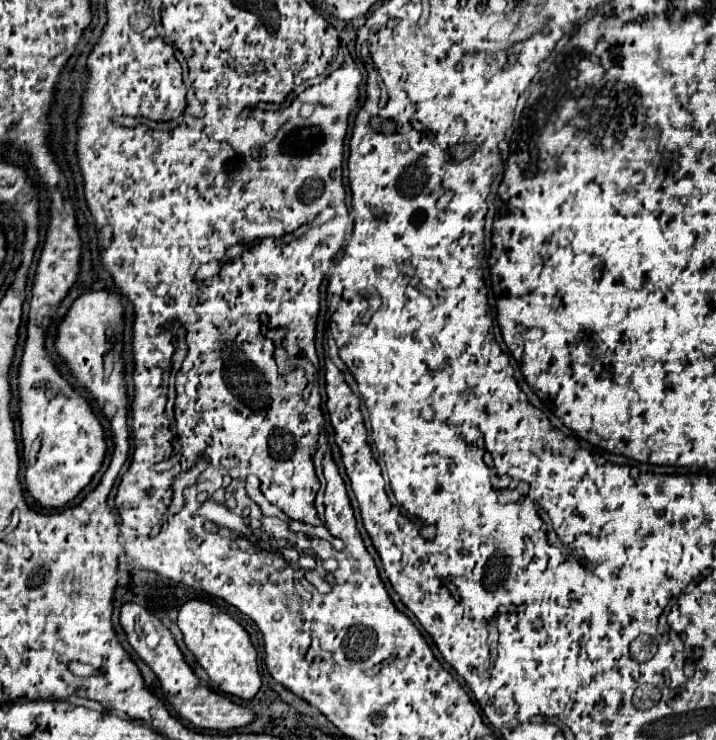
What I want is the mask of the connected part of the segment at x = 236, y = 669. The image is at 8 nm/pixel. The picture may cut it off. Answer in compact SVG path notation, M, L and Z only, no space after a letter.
M190 600L180 608L178 626L182 630L186 648L196 656L198 664L210 674L210 680L222 692L242 700L250 700L256 696L256 692L260 690L256 650L250 642L248 632L236 620L232 620L228 614L220 612L208 602Z

